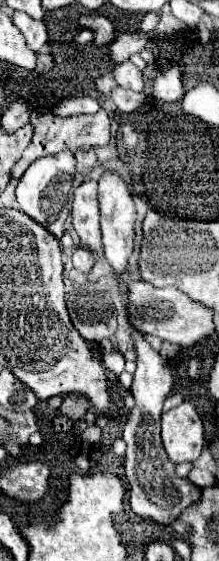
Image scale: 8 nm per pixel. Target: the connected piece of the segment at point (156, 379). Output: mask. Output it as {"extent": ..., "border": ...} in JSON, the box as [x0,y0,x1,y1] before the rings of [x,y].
{"extent":[123,326,201,524],"border":[[[129,326],[129,330],[131,330],[133,346],[137,352],[137,370],[133,374],[133,386],[131,386],[135,408],[131,410],[129,420],[125,424],[125,432],[123,432],[123,440],[127,442],[125,472],[127,472],[129,486],[131,486],[129,502],[135,514],[143,518],[151,518],[159,524],[173,524],[173,520],[177,520],[177,516],[185,508],[189,508],[189,504],[197,504],[201,500],[201,490],[193,482],[181,480],[175,476],[175,466],[169,462],[167,452],[163,450],[163,444],[161,444],[161,436],[159,436],[161,408],[173,384],[169,366],[165,358],[159,356],[159,352],[151,348],[143,332],[139,332],[133,326]]]}

